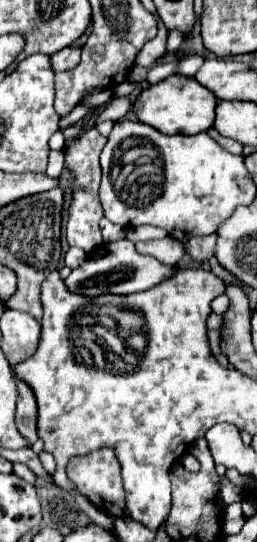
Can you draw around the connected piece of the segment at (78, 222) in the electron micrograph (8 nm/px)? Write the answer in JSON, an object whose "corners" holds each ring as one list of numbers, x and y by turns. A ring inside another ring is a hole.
{"corners":[[93,126,87,128,77,140,73,140,65,148,65,164,75,172,75,190,73,190,73,204,69,210,69,222,67,222,67,242,69,246,77,246,85,250,87,254,93,252,97,246,103,244,99,220,103,218,103,208,99,202,99,182,101,182,101,166,99,166,99,154,105,146,107,138,101,136]]}

